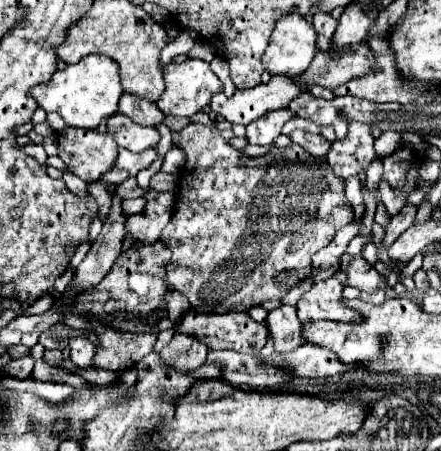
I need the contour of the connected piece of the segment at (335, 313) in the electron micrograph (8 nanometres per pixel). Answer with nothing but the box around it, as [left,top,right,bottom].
[296,270,360,322]

